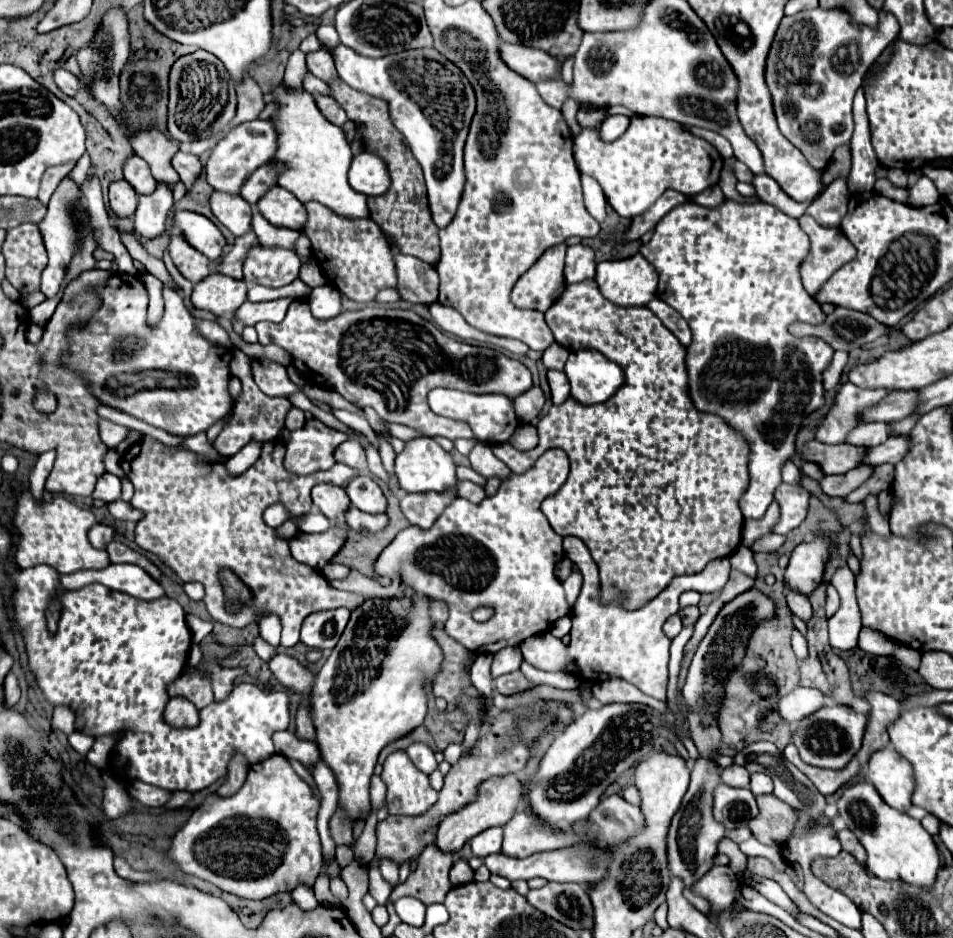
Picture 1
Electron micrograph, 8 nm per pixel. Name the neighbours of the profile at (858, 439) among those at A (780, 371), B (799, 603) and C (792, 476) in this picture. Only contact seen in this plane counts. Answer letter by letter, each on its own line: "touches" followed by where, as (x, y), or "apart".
A: apart
B: apart
C: apart

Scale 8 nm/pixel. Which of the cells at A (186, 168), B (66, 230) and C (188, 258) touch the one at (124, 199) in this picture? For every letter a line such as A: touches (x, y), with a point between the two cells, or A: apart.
A: apart
B: apart
C: apart

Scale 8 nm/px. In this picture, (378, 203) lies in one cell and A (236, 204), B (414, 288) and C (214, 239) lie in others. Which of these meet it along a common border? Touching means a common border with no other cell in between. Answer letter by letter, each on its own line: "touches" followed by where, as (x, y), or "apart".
A: apart
B: touches (417, 258)
C: apart

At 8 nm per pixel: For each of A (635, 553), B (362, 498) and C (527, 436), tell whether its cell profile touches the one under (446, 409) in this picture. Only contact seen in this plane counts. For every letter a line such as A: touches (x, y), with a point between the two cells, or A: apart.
A: touches (500, 442)
B: apart
C: touches (514, 431)

